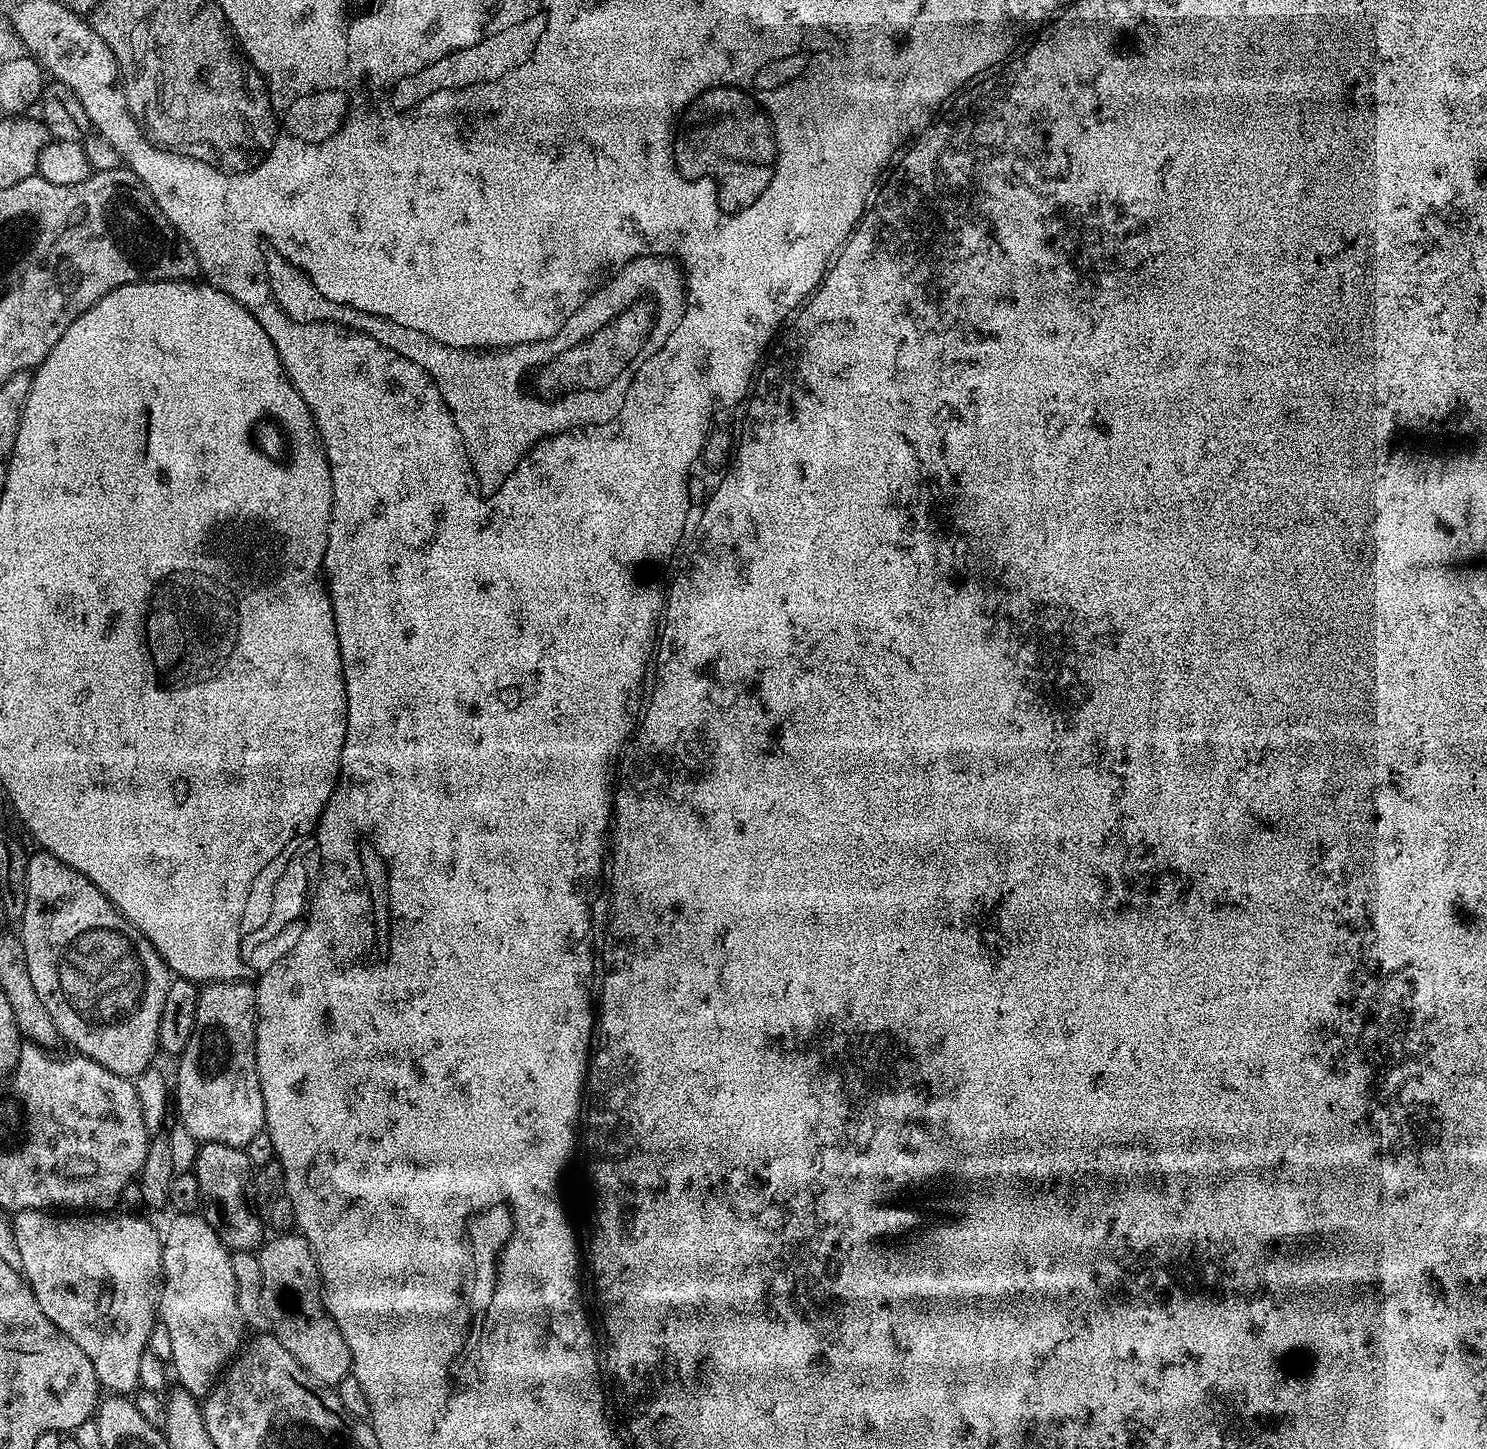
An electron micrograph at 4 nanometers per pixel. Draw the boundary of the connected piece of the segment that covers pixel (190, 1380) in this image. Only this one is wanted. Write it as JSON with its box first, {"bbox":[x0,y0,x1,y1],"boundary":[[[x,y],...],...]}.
{"bbox":[158,1214,246,1398],"boundary":[[[176,1214],[163,1233],[164,1266],[162,1287],[158,1292],[158,1320],[168,1335],[168,1348],[172,1351],[170,1368],[178,1379],[179,1387],[191,1396],[203,1398],[216,1387],[218,1377],[245,1343],[246,1325],[236,1297],[234,1270],[230,1266],[232,1252],[221,1242],[218,1234],[200,1214]]]}

